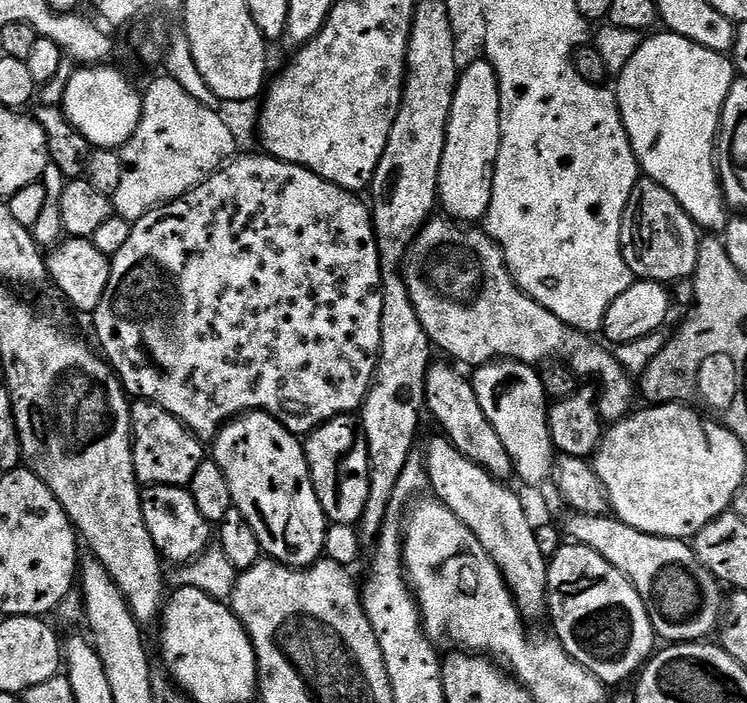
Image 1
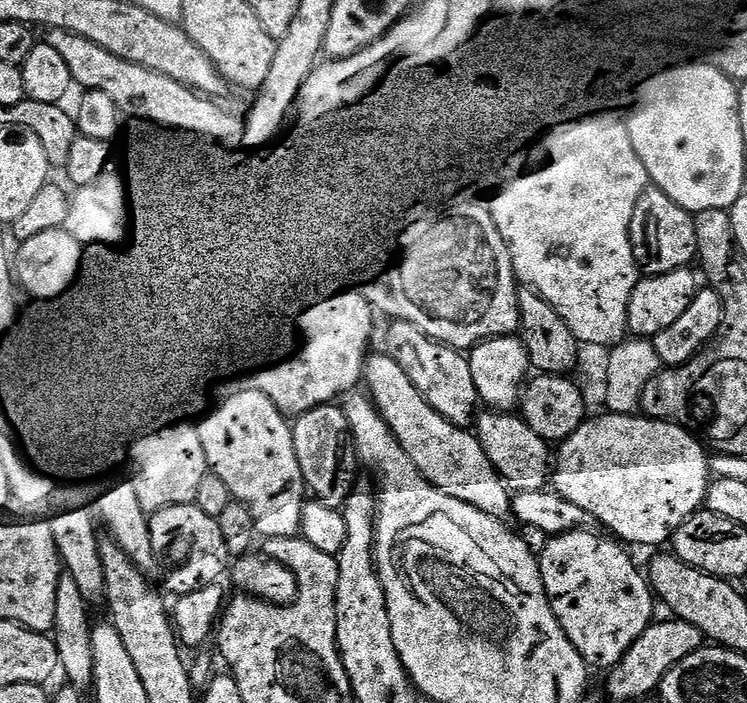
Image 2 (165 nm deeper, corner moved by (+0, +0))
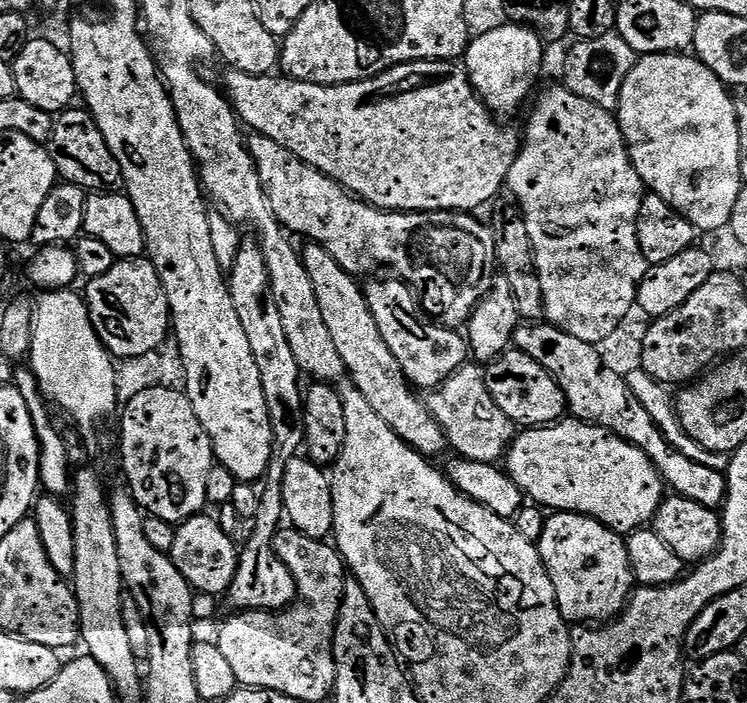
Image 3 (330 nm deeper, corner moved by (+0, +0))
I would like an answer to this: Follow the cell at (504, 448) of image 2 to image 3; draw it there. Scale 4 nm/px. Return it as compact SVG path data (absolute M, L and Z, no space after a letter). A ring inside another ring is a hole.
M465 363L446 383L427 393L426 403L432 417L442 426L451 449L456 450L457 457L483 464L496 464L505 459L518 428L506 414L502 414L502 406L494 402L484 381L483 367Z

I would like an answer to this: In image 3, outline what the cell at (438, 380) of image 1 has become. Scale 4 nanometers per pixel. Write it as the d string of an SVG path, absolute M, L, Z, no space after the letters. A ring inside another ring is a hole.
M400 278L391 279L376 280L367 285L370 314L374 314L382 342L386 342L386 346L390 346L390 354L398 358L398 366L404 371L409 384L417 389L435 390L464 367L470 356L467 339L459 331L442 328L429 320L411 283Z

